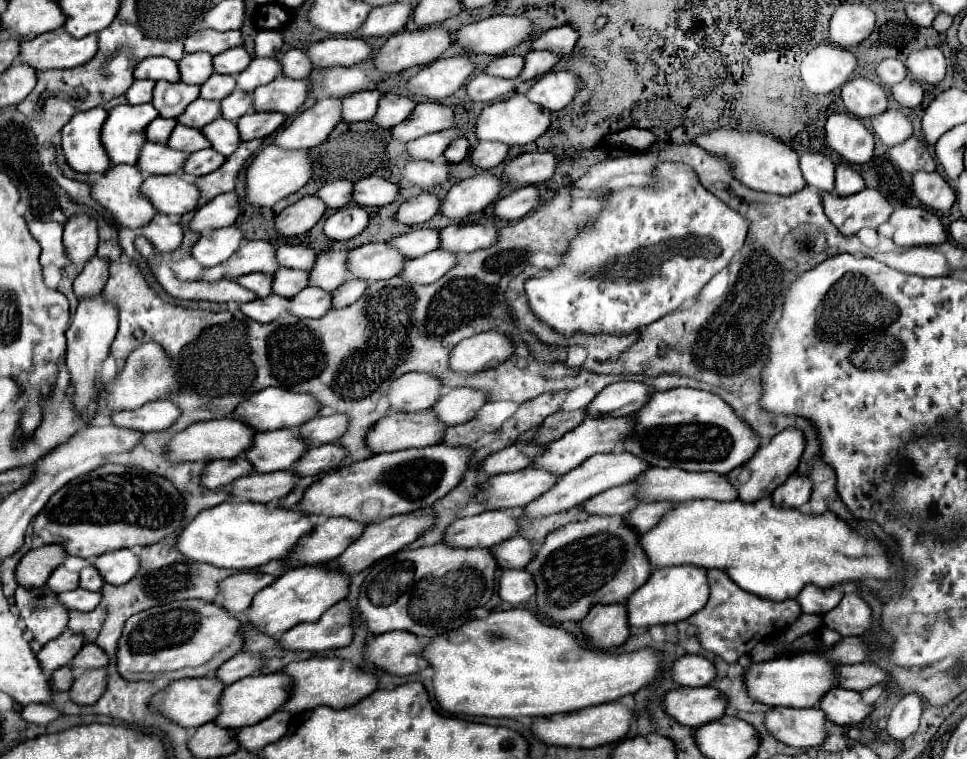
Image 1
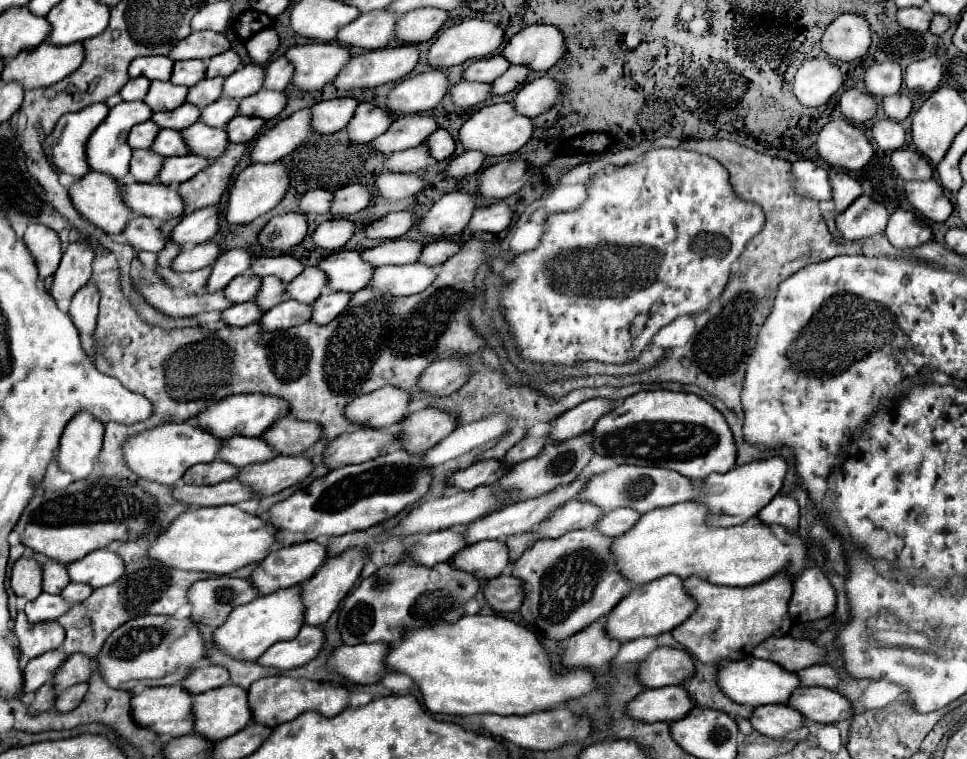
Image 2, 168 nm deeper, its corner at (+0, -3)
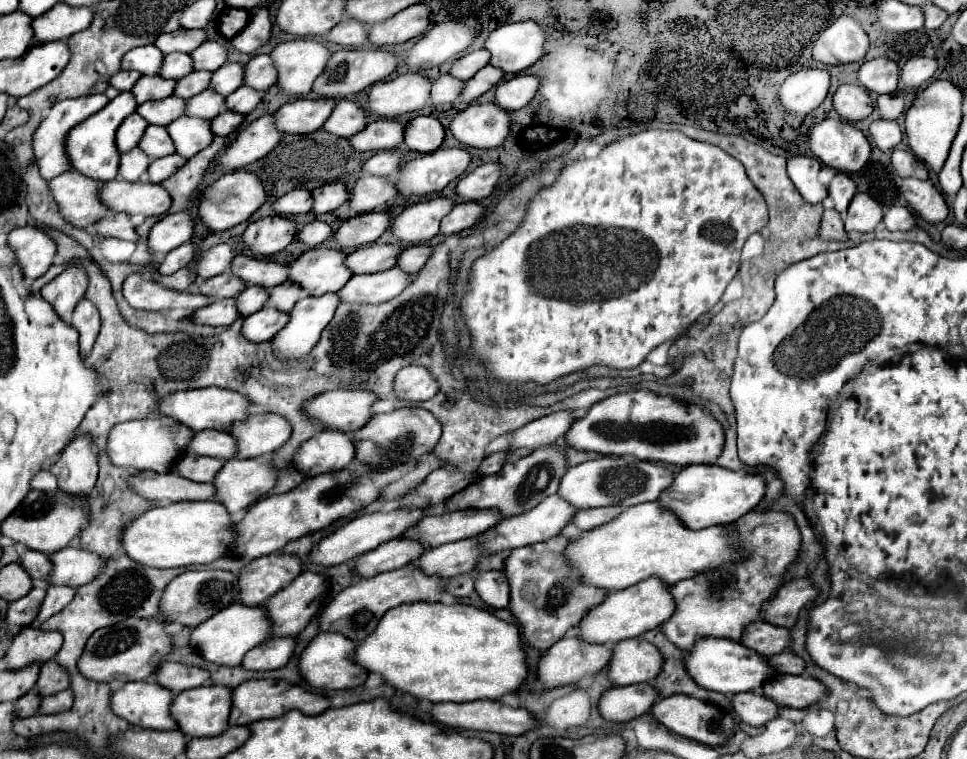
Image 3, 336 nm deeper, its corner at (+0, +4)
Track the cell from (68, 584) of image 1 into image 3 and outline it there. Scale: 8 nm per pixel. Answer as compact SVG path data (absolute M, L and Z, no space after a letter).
M27 550L19 564L25 568L25 572L33 578L33 580L47 580L47 570L51 566L47 566L47 556L43 552L35 552L35 550Z

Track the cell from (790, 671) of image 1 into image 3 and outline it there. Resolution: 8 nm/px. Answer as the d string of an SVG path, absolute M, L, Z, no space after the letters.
M697 638L691 652L683 656L687 674L705 690L715 690L723 694L753 692L767 678L773 676L773 670L767 666L767 660L755 654L755 650L745 648L741 642L727 638Z

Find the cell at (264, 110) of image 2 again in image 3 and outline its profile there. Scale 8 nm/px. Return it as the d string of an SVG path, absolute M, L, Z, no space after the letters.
M241 86L237 88L235 92L231 92L227 98L225 98L225 106L227 110L235 110L239 114L249 114L263 98L263 92L257 92L257 90L247 90L247 86Z

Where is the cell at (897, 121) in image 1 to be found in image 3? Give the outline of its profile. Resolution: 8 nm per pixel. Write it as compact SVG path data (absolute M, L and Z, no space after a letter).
M875 120L869 126L871 138L877 148L881 150L893 150L901 142L901 130L897 122L887 122L887 120Z

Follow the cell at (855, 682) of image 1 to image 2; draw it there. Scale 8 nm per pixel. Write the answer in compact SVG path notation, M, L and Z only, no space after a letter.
M813 665L797 673L803 687L827 687L837 689L841 683L841 675L831 665Z

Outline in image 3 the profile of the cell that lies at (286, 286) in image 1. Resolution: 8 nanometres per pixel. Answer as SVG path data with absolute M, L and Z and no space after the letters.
M247 286L243 294L237 296L237 312L241 318L251 316L253 312L261 310L263 304L267 302L267 290L255 290L255 286Z

